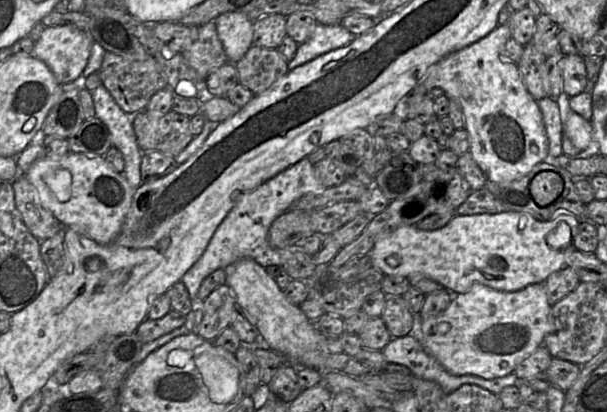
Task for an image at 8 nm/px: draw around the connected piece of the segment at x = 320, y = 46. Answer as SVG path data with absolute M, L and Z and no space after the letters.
M318 24L313 35L298 45L295 56L288 62L288 70L293 70L329 51L344 47L350 44L355 37L340 24Z

